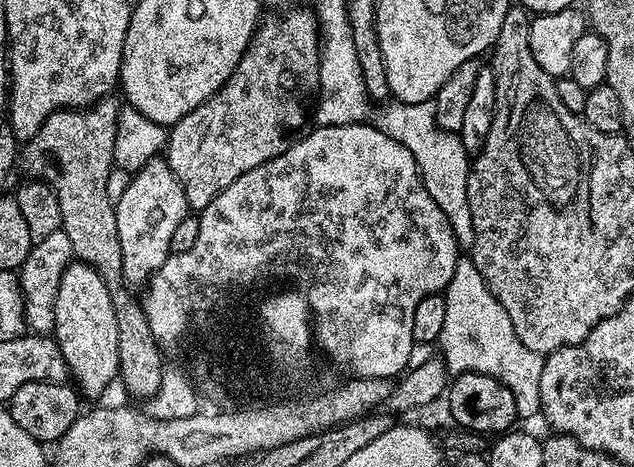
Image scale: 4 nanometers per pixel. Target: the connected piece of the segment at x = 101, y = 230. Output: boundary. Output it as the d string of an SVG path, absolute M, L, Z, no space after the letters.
M102 98L88 108L66 108L64 112L51 114L37 133L24 141L19 152L19 168L26 172L26 177L43 180L51 186L59 198L59 210L63 210L61 223L67 238L71 238L74 257L96 268L99 278L107 282L111 306L115 306L115 322L119 326L120 383L125 383L131 395L150 398L159 390L163 349L155 334L151 334L144 307L133 301L130 285L125 283L119 226L115 226L117 210L107 196L107 176L115 167L115 126L121 110L122 105L116 104L113 98Z

